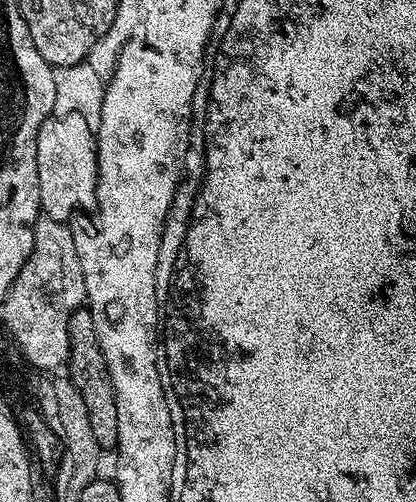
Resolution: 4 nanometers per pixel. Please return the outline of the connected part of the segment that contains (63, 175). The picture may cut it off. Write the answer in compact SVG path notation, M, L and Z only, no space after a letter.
M51 115L43 122L36 138L36 170L40 178L40 212L45 219L66 222L73 212L97 205L98 141L84 118Z

